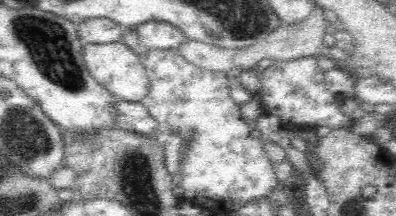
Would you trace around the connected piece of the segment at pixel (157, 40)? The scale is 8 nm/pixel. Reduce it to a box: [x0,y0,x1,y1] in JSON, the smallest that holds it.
[136,22,185,50]

